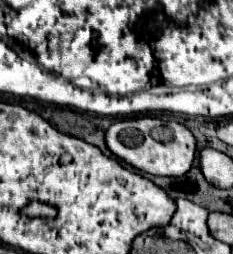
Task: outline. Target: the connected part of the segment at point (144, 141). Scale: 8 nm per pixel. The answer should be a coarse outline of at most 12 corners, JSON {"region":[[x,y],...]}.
{"region":[[156,117],[116,121],[110,151],[150,175],[182,177],[196,137]]}

